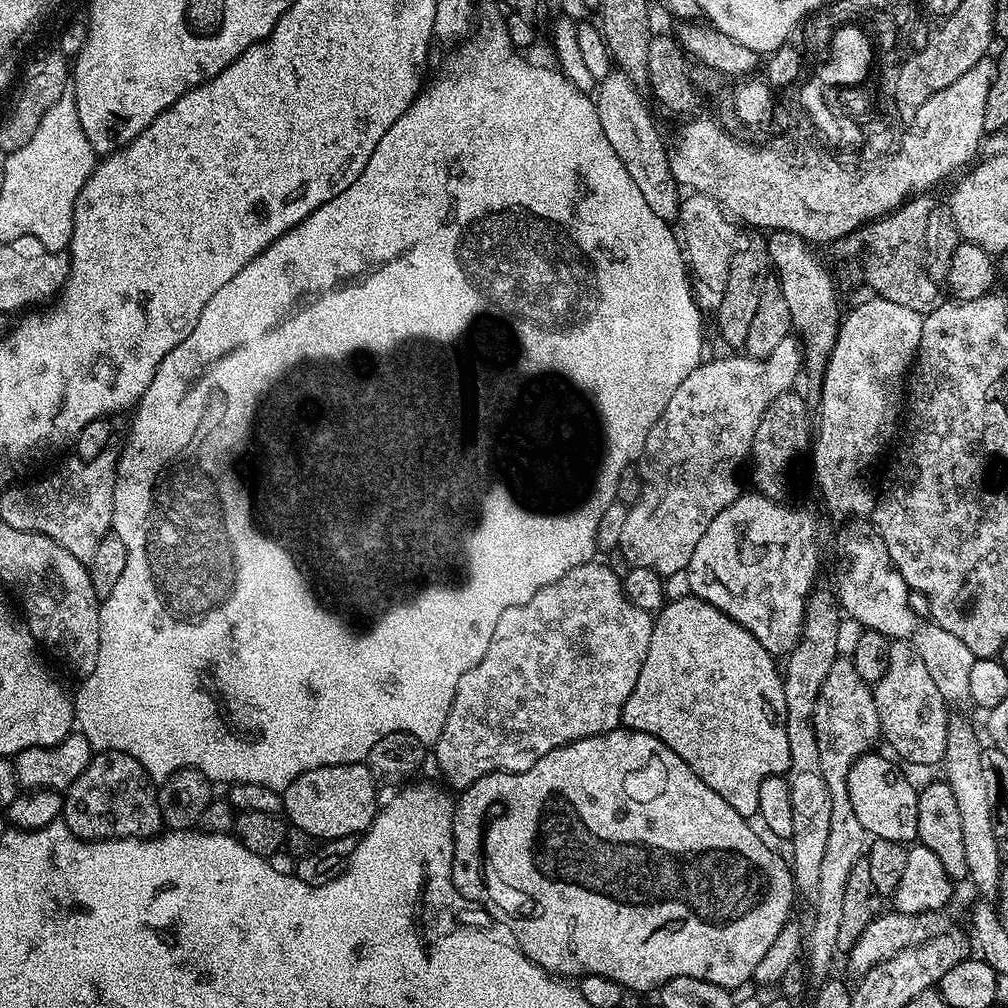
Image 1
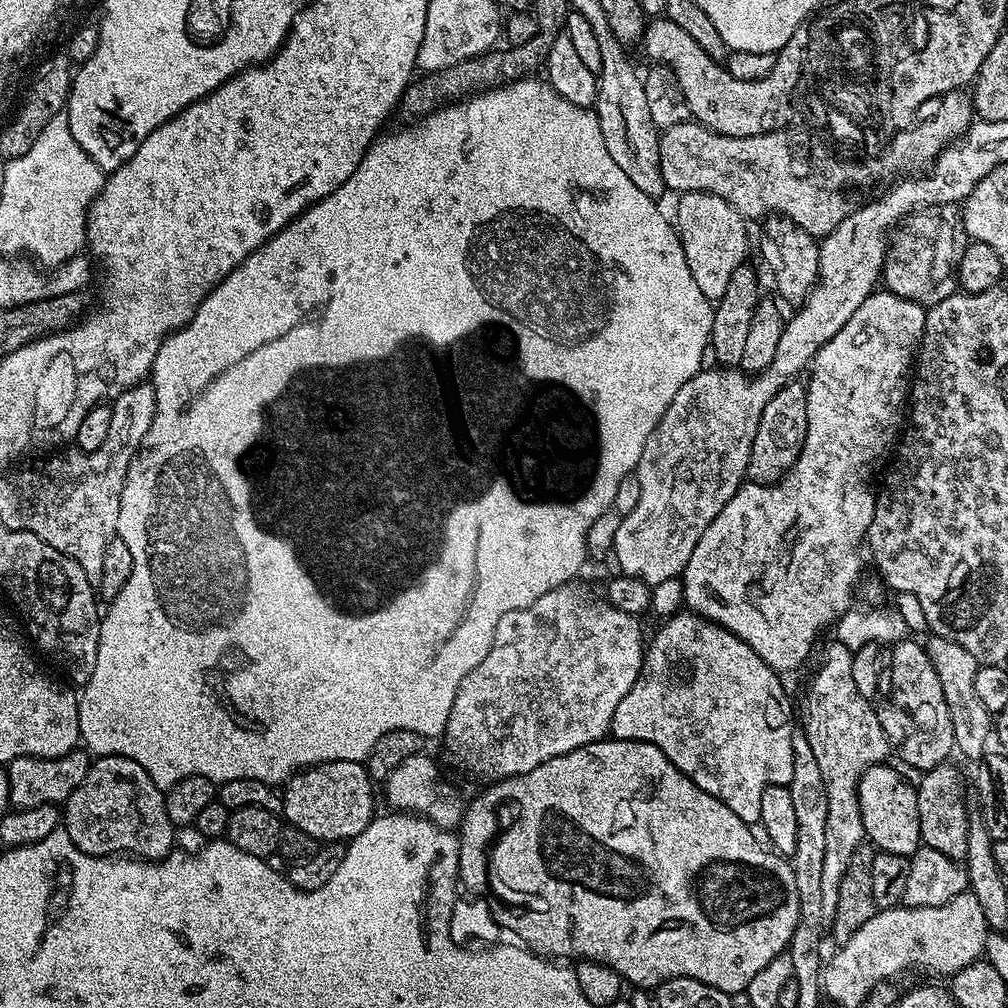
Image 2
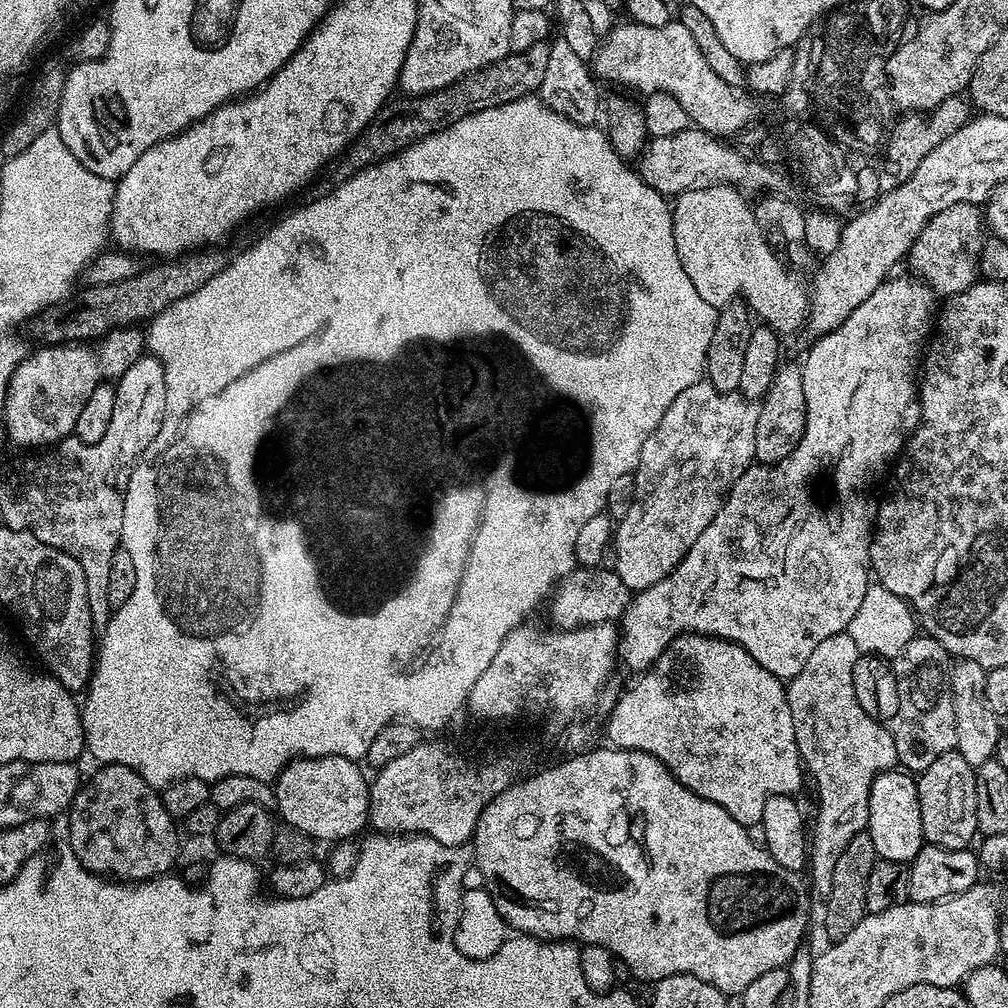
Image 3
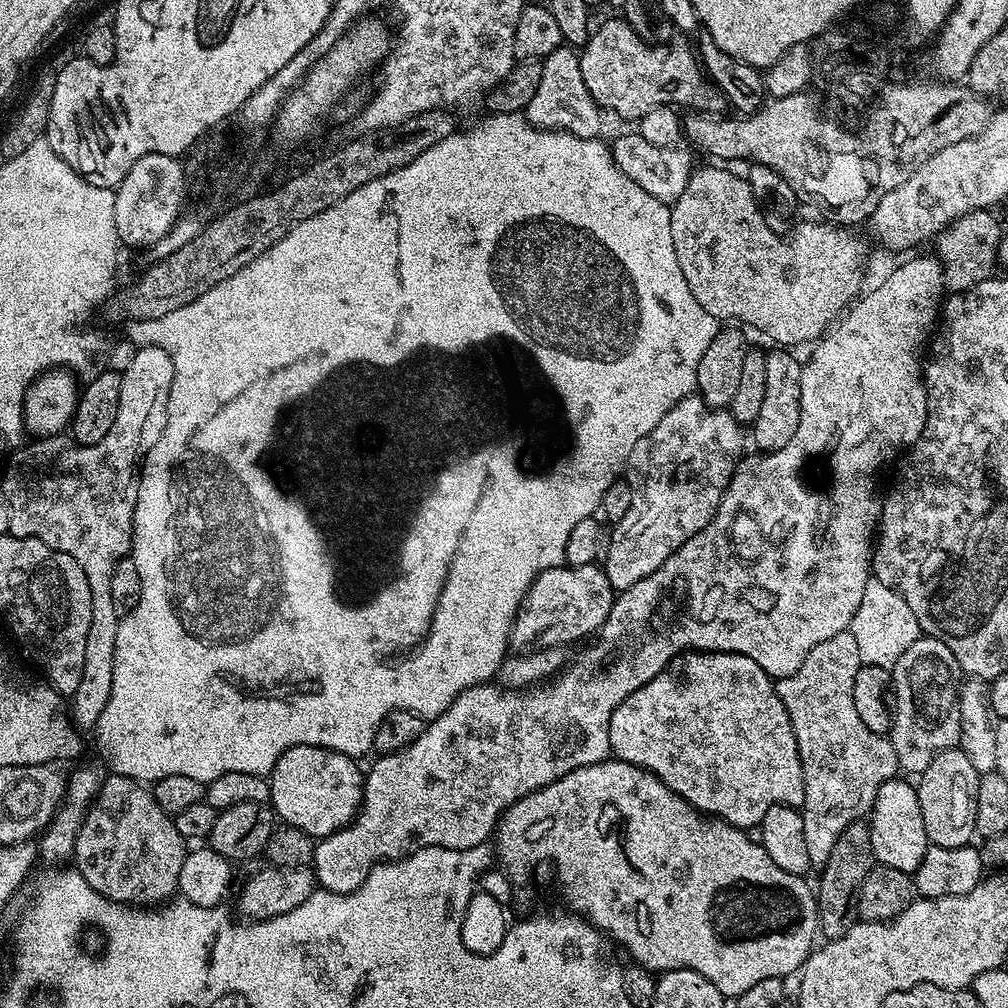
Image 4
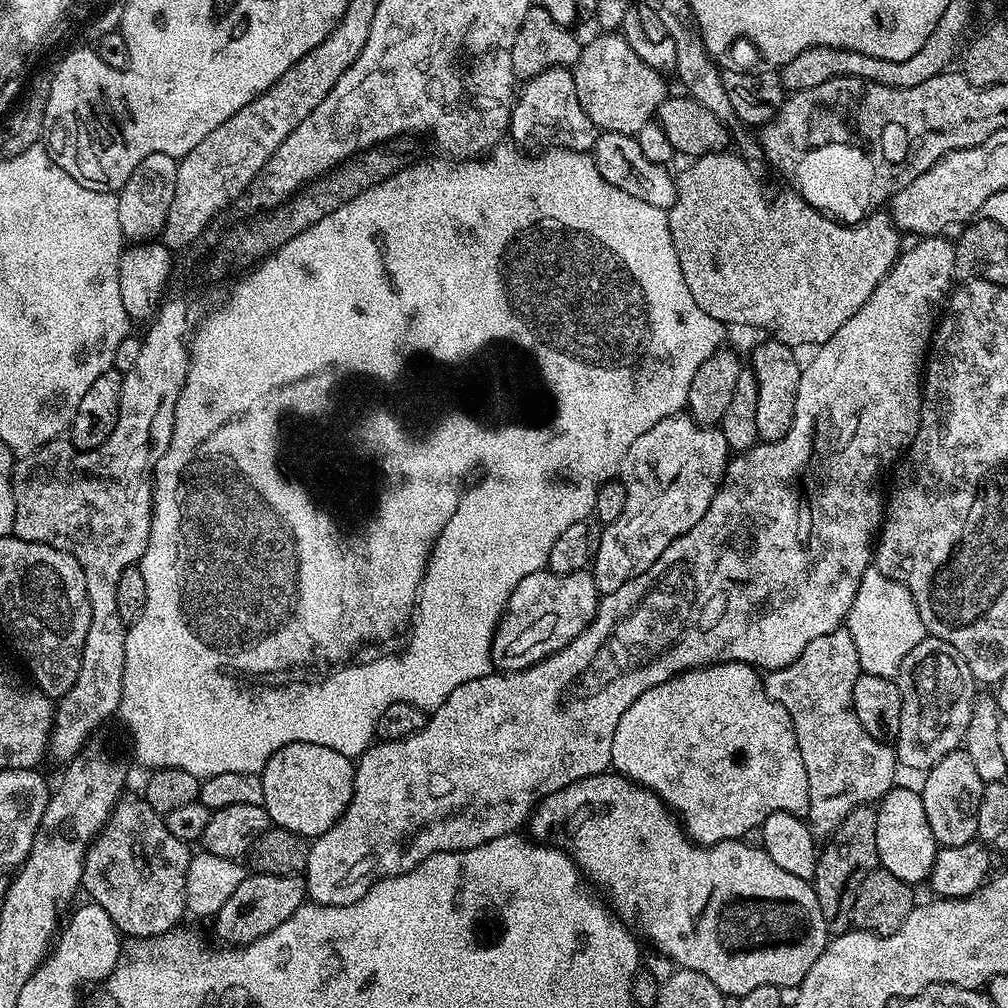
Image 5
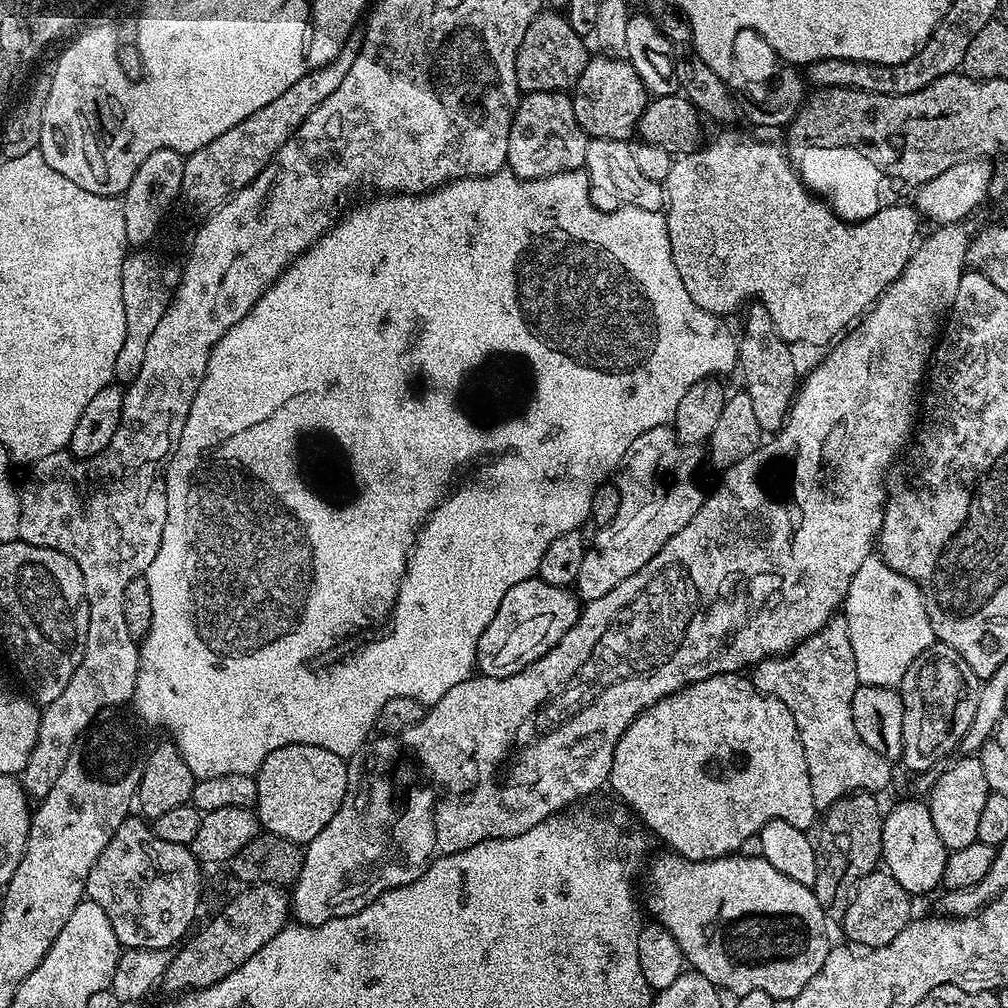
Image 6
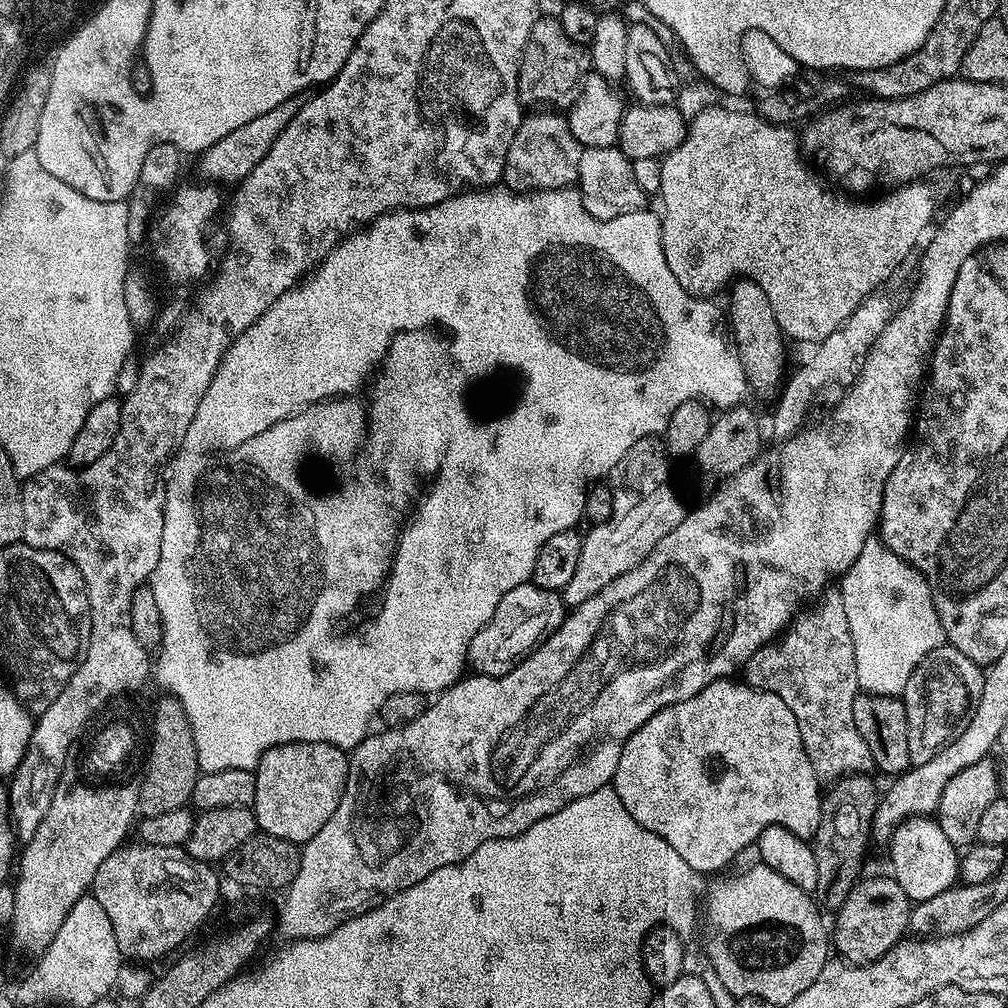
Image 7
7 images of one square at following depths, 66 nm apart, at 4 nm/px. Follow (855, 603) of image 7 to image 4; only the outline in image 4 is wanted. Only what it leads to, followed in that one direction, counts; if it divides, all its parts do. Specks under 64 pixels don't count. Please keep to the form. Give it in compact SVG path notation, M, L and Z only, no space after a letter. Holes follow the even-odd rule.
M874 578L869 579L866 591L862 594L861 605L858 606L858 611L852 619L850 631L858 644L861 661L887 668L892 667L897 658L904 654L922 634L918 620L914 617L910 606L906 605L906 600Z

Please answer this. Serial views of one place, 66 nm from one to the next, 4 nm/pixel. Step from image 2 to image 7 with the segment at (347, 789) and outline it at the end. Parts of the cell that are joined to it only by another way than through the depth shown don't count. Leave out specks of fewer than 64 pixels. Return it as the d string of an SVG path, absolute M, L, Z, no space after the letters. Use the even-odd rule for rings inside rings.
M298 742L274 746L262 754L254 769L256 785L254 786L254 802L251 810L256 815L256 827L261 833L282 838L291 844L303 846L307 844L326 822L330 822L330 814L338 806L344 793L344 783L348 777L349 753L342 748L335 748L326 742Z

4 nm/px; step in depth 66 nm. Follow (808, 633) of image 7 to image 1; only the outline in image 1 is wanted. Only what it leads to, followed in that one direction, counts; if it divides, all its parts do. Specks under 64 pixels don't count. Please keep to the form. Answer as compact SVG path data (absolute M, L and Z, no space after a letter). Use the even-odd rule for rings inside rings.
M837 658L834 666L830 666L830 674L826 674L826 680L822 682L812 717L818 738L818 759L822 762L822 778L826 778L826 790L830 790L830 835L826 854L822 857L822 874L818 874L818 890L814 897L816 913L812 916L812 929L806 932L806 972L820 982L831 973L828 971L832 968L832 959L838 955L838 929L842 919L842 901L846 898L846 878L850 878L850 870L854 870L856 863L865 855L870 840L862 822L858 822L854 815L854 806L850 806L850 766L864 753L873 751L877 747L876 739L879 741L882 736L872 688L858 674L850 658Z

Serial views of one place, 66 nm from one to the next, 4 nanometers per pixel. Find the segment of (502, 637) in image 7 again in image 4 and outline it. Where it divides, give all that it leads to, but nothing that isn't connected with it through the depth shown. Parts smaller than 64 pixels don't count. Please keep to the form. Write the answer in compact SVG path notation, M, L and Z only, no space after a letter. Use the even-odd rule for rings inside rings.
M599 563L573 568L553 566L534 578L520 609L512 619L512 629L508 634L511 651L527 654L542 648L564 648L583 636L591 637L599 633L617 595L616 589L610 586L610 578L606 578Z

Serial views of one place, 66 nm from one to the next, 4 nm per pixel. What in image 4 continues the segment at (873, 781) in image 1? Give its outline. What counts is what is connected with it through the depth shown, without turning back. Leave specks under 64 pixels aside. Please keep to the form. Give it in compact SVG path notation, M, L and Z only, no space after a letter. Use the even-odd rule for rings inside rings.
M893 778L882 782L878 798L870 813L870 842L876 855L876 864L914 874L930 846L926 834L926 822L922 822L922 806L918 806L916 784Z

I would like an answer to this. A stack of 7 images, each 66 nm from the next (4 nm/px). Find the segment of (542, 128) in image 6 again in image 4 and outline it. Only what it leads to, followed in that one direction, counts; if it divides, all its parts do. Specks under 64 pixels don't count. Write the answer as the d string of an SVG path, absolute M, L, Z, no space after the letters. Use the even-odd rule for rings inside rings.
M561 46L545 56L541 63L538 88L526 107L529 124L557 132L569 132L578 138L597 139L604 128L605 113L591 97L582 80L579 55L571 47Z

